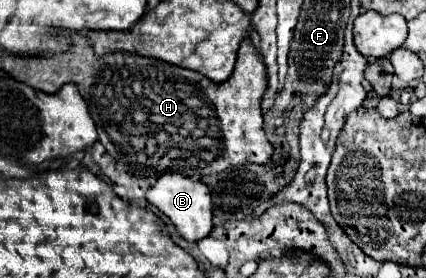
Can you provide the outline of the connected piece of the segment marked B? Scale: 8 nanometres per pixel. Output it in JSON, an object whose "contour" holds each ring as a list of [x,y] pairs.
{"contour":[[[166,173],[158,179],[154,187],[148,189],[146,199],[150,205],[160,209],[176,227],[180,237],[186,241],[200,241],[210,235],[212,231],[212,203],[210,203],[210,191],[202,181],[192,181],[176,173]]]}

